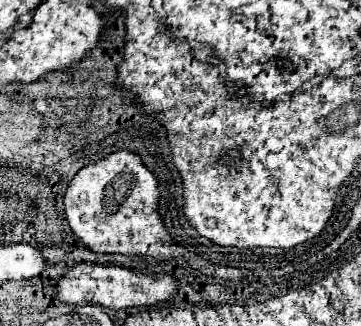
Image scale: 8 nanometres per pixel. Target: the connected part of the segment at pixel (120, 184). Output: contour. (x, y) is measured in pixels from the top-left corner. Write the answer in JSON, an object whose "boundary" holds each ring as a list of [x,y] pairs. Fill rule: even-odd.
{"boundary":[[[115,150],[103,156],[99,162],[85,166],[69,182],[65,198],[65,218],[79,240],[97,254],[119,252],[127,256],[145,256],[147,260],[173,260],[183,256],[195,270],[205,270],[207,276],[221,280],[249,276],[245,268],[225,266],[223,248],[209,240],[193,238],[191,244],[175,242],[169,236],[167,226],[159,214],[159,180],[143,164],[143,158],[131,150]]]}

